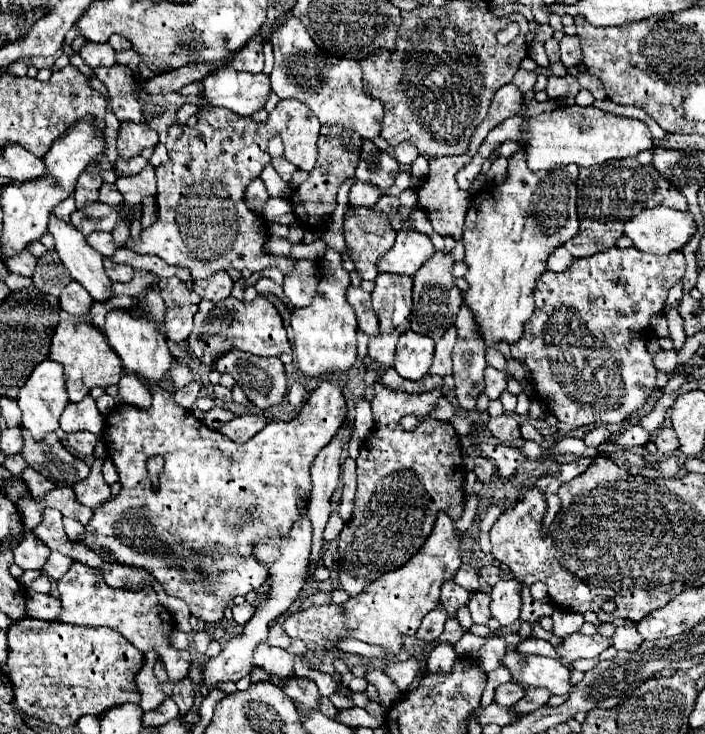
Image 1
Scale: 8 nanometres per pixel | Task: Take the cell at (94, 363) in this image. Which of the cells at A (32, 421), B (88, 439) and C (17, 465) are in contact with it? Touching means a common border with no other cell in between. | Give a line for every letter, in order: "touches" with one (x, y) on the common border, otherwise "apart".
A: touches (63, 375)
B: apart
C: apart

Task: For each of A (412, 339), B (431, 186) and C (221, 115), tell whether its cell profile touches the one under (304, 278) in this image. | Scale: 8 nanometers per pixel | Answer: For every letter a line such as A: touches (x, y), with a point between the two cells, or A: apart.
A: apart
B: apart
C: touches (292, 267)

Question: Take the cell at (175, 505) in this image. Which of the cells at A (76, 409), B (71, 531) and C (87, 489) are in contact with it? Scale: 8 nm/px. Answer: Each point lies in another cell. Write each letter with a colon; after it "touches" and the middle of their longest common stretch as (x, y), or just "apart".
A: touches (103, 427)
B: touches (82, 534)
C: touches (103, 502)

